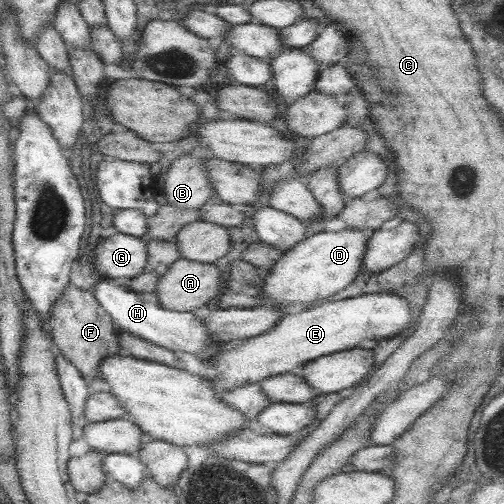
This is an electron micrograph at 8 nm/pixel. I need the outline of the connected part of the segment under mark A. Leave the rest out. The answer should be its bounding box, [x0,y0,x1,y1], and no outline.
[126,258,219,312]

